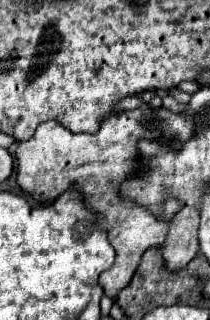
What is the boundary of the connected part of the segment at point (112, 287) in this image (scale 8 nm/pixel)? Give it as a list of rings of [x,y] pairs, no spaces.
[[[144,104],[136,110],[124,110],[124,112],[118,112],[116,116],[108,116],[96,134],[74,134],[68,128],[64,128],[62,124],[50,120],[50,122],[42,122],[30,140],[18,142],[18,148],[16,148],[16,162],[18,162],[16,182],[24,192],[28,192],[38,202],[54,202],[68,188],[74,188],[86,196],[86,202],[98,214],[100,228],[106,232],[112,248],[116,250],[116,260],[114,260],[112,268],[102,272],[98,278],[98,284],[102,286],[102,290],[108,298],[116,298],[116,294],[124,286],[128,286],[136,266],[140,264],[142,254],[152,246],[160,246],[164,242],[166,230],[168,230],[166,224],[162,220],[158,220],[152,212],[146,212],[142,206],[130,204],[118,196],[118,184],[122,184],[126,178],[130,178],[138,168],[136,160],[134,160],[138,156],[138,150],[134,150],[136,142],[138,142],[138,138],[186,140],[186,136],[190,136],[190,132],[194,132],[194,128],[190,122],[186,124],[184,116],[174,114],[170,110],[164,110],[164,108],[148,108],[148,104]]]

